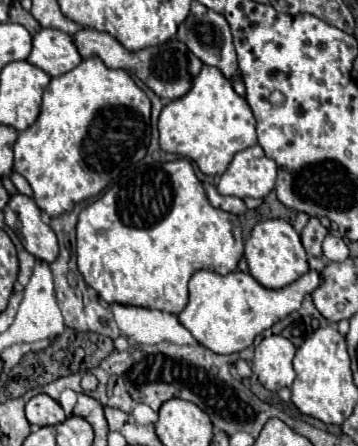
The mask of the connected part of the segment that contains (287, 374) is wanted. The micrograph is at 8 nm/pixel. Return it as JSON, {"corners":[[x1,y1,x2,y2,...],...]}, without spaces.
{"corners":[[270,335,260,341,256,347,256,355,252,361,252,371,258,381,270,389,280,391,282,387,290,387,296,373,292,369,296,347,290,339,282,335]]}

